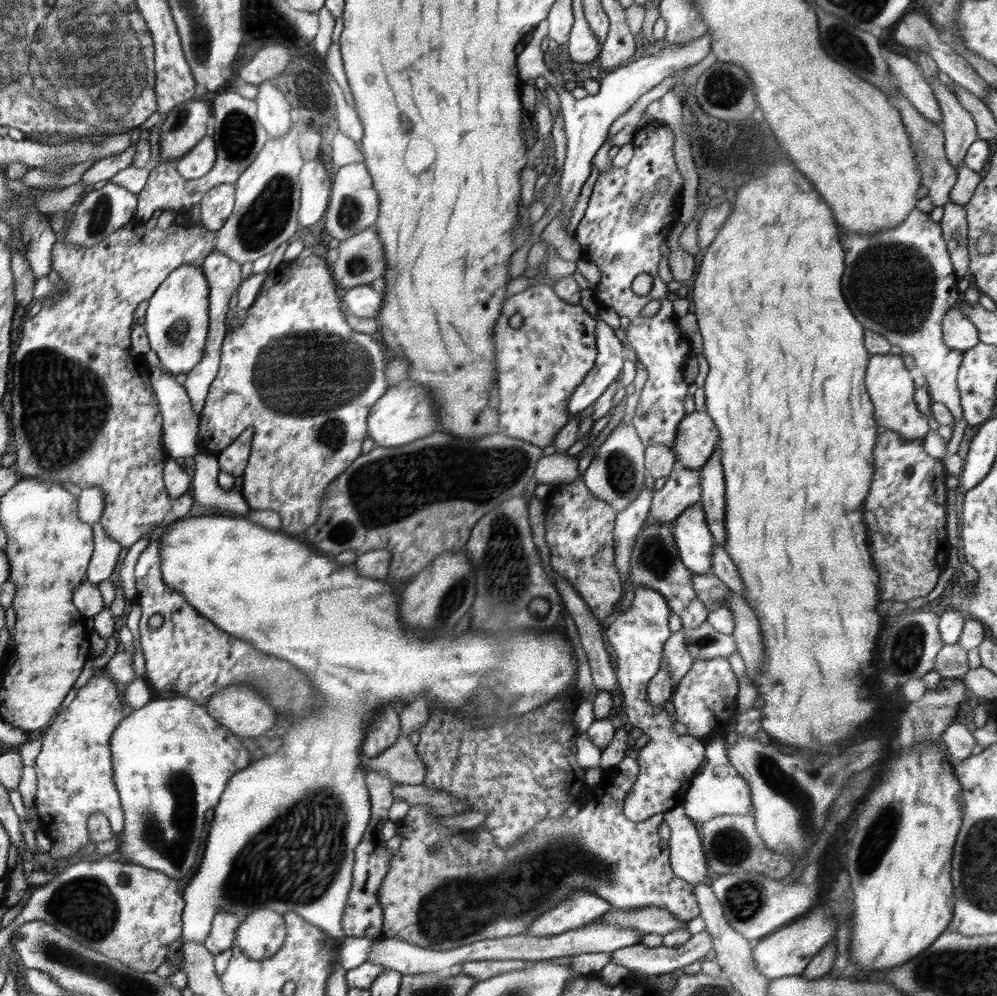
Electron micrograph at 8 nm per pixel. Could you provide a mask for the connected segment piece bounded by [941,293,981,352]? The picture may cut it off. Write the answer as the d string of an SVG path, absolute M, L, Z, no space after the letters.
M961 293L959 295L959 302L943 316L941 326L946 346L960 352L972 349L981 342L978 329L959 309L964 303L969 304Z

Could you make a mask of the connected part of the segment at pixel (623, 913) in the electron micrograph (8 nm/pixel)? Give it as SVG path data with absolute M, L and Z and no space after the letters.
M657 906L630 910L613 909L600 916L599 922L614 924L618 928L633 928L643 934L661 934L662 936L686 925L686 921Z

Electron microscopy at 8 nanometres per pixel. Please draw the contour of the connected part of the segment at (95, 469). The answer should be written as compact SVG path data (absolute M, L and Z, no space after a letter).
M57 211L48 213L50 226L56 235L56 242L52 249L52 268L61 276L66 291L65 295L48 296L41 299L44 307L34 317L24 319L22 326L22 338L20 344L14 352L14 362L12 362L12 436L16 444L16 461L14 470L21 478L36 479L40 482L48 482L61 485L70 482L78 486L81 490L90 487L98 487L105 494L104 510L99 523L104 527L105 533L119 542L121 547L129 548L140 540L141 536L153 536L170 519L171 501L164 486L162 472L169 454L163 445L163 419L160 414L158 402L152 384L150 383L150 366L146 363L143 356L136 356L132 352L130 344L131 328L134 325L134 310L138 308L140 302L148 300L155 290L164 282L164 279L176 268L183 264L191 264L200 267L204 259L215 250L217 234L214 231L204 228L198 222L188 225L178 226L174 224L164 231L164 238L160 244L150 244L144 248L144 232L140 226L140 220L135 216L128 224L120 227L116 232L107 236L102 242L83 248L76 244L69 244L65 241L66 228L69 221L69 213Z

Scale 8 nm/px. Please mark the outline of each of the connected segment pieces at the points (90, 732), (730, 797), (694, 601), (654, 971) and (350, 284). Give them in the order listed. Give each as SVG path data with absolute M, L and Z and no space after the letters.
M103 671L96 672L93 677L80 688L72 703L60 714L56 713L49 726L43 730L41 751L35 760L37 793L35 809L44 834L52 839L49 854L53 860L80 855L80 849L90 843L87 824L88 817L96 812L105 814L111 823L112 833L116 836L124 830L124 813L118 789L113 779L113 764L110 750L110 737L117 724L123 720L124 701L118 695L115 680Z
M718 734L705 745L706 766L691 780L685 792L684 812L694 823L704 823L723 814L752 814L753 804L748 783L737 773L726 753L724 734Z
M653 522L644 526L636 535L634 546L630 555L629 579L634 587L653 588L659 592L668 603L669 609L682 619L685 628L698 628L707 621L709 614L706 605L697 597L692 586L693 572L678 556L678 547L672 532L672 524Z
M707 930L690 935L679 947L663 944L650 948L642 943L624 946L610 954L610 962L648 976L660 976L684 968L712 952L713 936Z
M374 228L364 229L340 242L338 260L330 265L332 278L338 287L351 289L371 285L387 270L384 249Z

